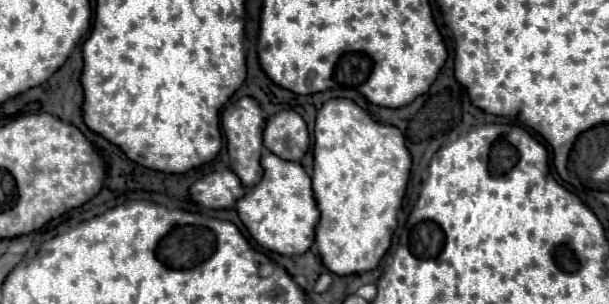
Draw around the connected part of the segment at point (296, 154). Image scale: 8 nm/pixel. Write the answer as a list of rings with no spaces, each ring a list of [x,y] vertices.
[[[282,110],[268,118],[264,128],[264,146],[284,160],[302,160],[310,150],[310,134],[304,118],[294,110]]]

